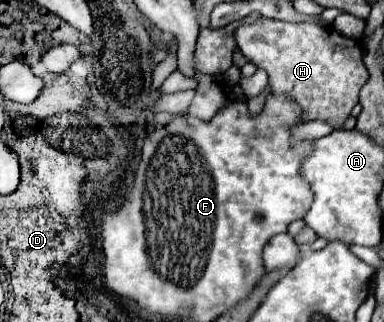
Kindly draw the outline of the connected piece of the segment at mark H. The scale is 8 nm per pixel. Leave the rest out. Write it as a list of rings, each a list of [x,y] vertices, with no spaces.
[[[258,18],[254,22],[242,22],[234,32],[234,40],[250,62],[268,72],[272,92],[286,92],[302,106],[304,120],[326,120],[334,128],[340,128],[350,116],[350,110],[358,104],[358,92],[368,80],[368,70],[362,62],[362,44],[358,40],[338,34],[332,28],[324,28],[312,22],[296,24],[272,18]]]

